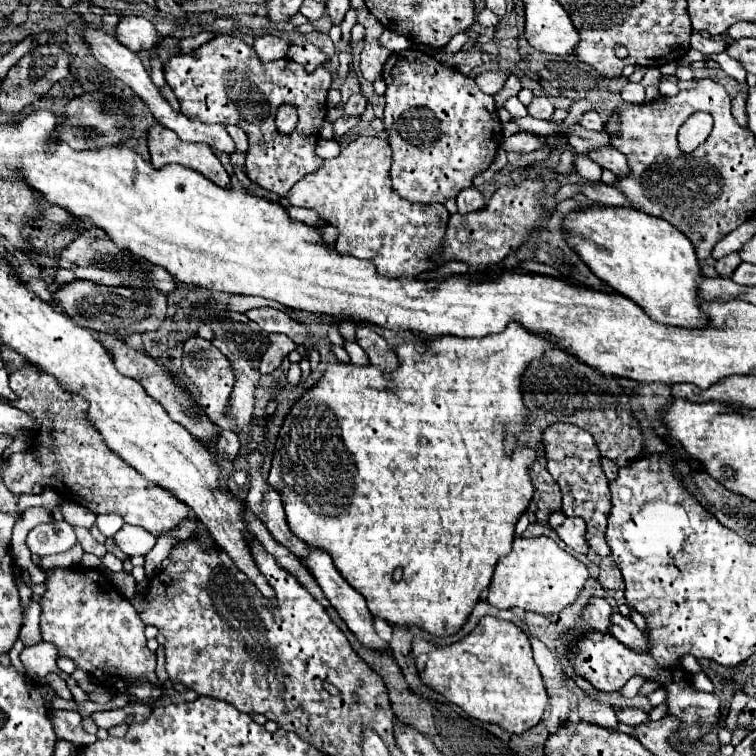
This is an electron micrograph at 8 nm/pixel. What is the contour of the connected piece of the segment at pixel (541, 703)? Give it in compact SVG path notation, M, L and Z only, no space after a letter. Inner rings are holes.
M493 616L483 618L469 636L449 648L415 640L413 656L425 686L461 706L471 718L497 724L511 734L523 734L537 726L549 704L549 694L533 660L529 638L513 622Z

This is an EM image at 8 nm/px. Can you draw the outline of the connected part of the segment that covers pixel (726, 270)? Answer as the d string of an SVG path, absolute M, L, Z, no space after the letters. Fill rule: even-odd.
M737 252L729 254L729 256L723 256L715 262L715 270L721 274L721 276L731 276L731 272L741 264L741 258L737 256Z

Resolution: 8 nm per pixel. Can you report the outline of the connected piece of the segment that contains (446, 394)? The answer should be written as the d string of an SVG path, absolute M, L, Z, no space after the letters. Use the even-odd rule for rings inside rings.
M511 322L501 334L493 334L485 338L447 336L447 338L441 338L441 340L435 338L429 342L403 342L397 346L399 366L393 372L391 380L385 380L383 374L371 364L369 366L335 364L325 372L319 384L307 390L303 398L291 408L275 444L277 450L274 450L267 482L271 484L273 490L279 492L283 500L289 530L295 536L299 536L299 540L309 544L311 548L321 548L329 552L339 574L345 578L347 584L351 584L351 588L355 588L359 594L365 596L367 606L375 618L381 618L393 626L403 626L403 628L417 626L437 638L457 634L467 622L473 606L479 602L481 592L491 584L497 560L511 550L511 536L515 530L515 522L525 512L533 496L533 484L529 480L529 466L535 460L535 452L525 446L517 446L513 458L509 458L503 452L503 436L507 432L511 432L513 436L519 436L521 430L525 428L527 412L525 412L525 404L521 400L521 390L519 390L521 372L525 372L529 360L543 356L545 350L551 346L553 342L549 342L549 338L533 336L515 322ZM385 390L393 394L395 400L385 400ZM291 438L319 438L321 442L317 446L317 442L313 444L313 440L307 440L307 444L303 440L303 446L301 444L292 446ZM395 568L403 568L403 580L397 584L391 580L391 574Z

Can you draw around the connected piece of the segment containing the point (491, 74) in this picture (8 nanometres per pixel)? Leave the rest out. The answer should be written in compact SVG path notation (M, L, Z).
M497 68L497 70L481 72L481 74L475 78L475 82L477 82L477 86L479 86L485 94L497 94L497 92L503 88L503 84L505 84L507 74L509 74L507 70Z

